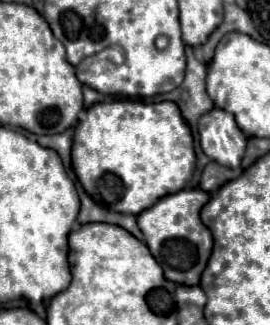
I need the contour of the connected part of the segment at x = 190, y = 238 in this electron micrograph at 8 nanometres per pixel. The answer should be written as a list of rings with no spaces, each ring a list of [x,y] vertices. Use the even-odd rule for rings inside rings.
[[[183,189],[159,199],[153,207],[137,215],[139,229],[145,237],[149,251],[163,267],[167,279],[181,285],[199,285],[199,277],[209,261],[213,249],[211,231],[203,225],[199,211],[209,201],[209,193],[203,189]]]

